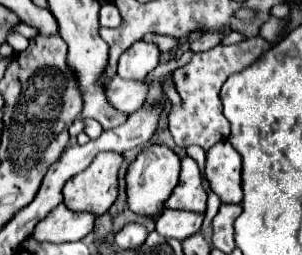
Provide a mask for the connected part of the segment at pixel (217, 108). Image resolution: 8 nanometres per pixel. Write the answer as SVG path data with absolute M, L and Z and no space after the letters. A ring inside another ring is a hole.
M261 37L227 45L227 47L217 45L209 51L197 53L187 65L175 69L175 85L177 85L177 93L183 99L183 105L173 107L169 117L171 117L171 135L179 147L189 147L195 143L207 151L211 145L229 139L229 121L223 115L219 89L231 73L243 71L267 49L271 49L271 45Z

